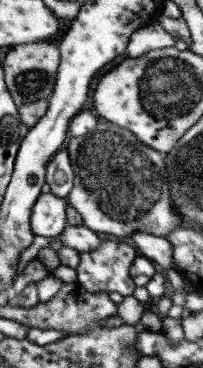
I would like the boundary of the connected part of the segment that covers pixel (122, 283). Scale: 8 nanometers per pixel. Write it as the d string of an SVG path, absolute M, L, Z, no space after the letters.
M109 239L102 240L101 246L91 252L81 251L79 264L75 268L77 282L92 293L97 292L119 292L121 296L136 294L137 286L130 275L130 268L133 261L140 256L138 250L127 243L119 243Z

